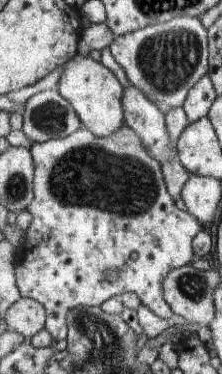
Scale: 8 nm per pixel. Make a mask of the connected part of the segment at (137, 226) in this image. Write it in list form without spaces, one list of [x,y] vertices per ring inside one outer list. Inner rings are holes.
[[[126,124],[120,131],[114,131],[112,135],[98,137],[90,129],[83,127],[80,131],[65,139],[54,139],[48,142],[33,144],[30,151],[36,168],[34,201],[32,201],[27,210],[32,215],[32,222],[25,231],[23,246],[20,250],[19,261],[17,262],[17,285],[20,288],[21,297],[36,299],[38,303],[44,305],[48,317],[45,329],[54,337],[55,342],[67,340],[69,335],[67,315],[72,309],[80,306],[101,306],[115,295],[122,295],[122,293],[126,292],[136,294],[142,304],[152,309],[161,319],[170,319],[174,313],[164,296],[164,279],[174,269],[188,266],[194,261],[195,253],[192,253],[194,251],[192,249],[192,239],[197,238],[205,227],[170,195],[163,173],[163,165],[158,159],[154,159],[148,153],[148,149],[142,143],[142,139],[138,137],[138,133],[132,131]],[[106,271],[112,271],[120,279],[110,283],[106,279]]]

